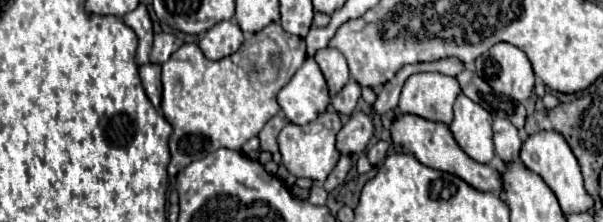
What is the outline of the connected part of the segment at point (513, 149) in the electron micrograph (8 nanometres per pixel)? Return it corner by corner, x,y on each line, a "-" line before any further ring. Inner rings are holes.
494,119
494,147
498,157
504,163
516,163
520,161
520,149
522,149
522,137
518,129
508,119

